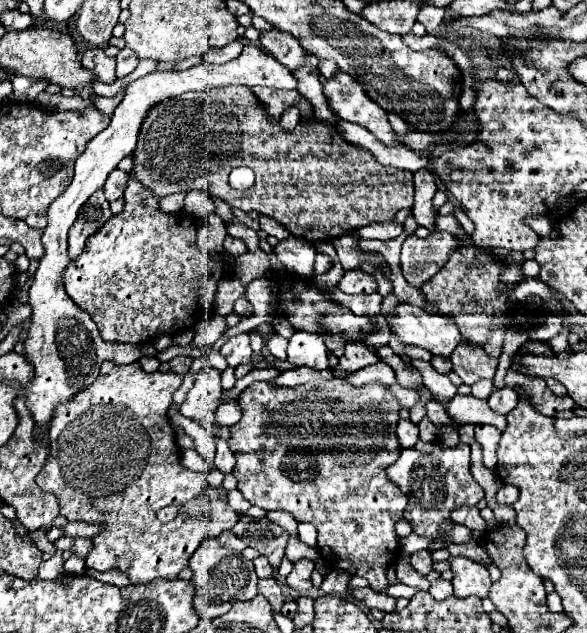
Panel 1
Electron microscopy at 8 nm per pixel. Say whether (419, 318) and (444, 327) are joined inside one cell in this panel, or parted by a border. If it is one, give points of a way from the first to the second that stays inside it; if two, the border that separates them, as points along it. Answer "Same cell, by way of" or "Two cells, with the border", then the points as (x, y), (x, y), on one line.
Same cell, by way of (432, 328)

